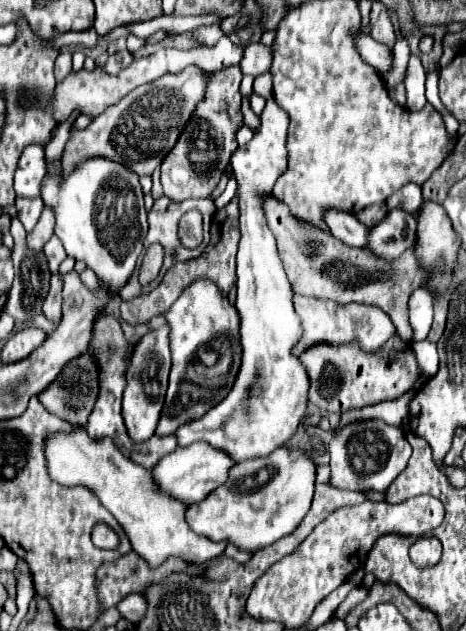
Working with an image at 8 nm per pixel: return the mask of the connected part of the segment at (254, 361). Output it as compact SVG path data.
M271 98L271 100L267 100L267 104L261 112L261 126L255 132L253 140L247 146L239 148L231 156L231 166L233 166L233 172L235 172L237 184L239 184L237 194L239 194L239 212L241 212L241 216L239 216L241 242L239 242L239 252L237 252L237 302L235 302L235 308L241 318L241 328L239 328L241 348L243 348L241 370L237 372L235 384L223 402L219 402L215 408L211 408L203 418L183 424L175 432L179 446L187 446L187 444L205 440L213 448L227 452L235 462L245 462L251 458L269 456L279 446L285 446L293 438L293 434L297 432L299 424L305 420L307 404L309 404L307 402L307 390L309 390L307 370L305 370L301 358L297 354L293 354L293 346L295 346L295 342L299 342L303 328L299 322L299 314L295 314L293 288L287 280L281 258L277 254L275 238L273 238L271 230L267 228L263 208L261 208L263 196L273 190L275 180L287 170L287 130L289 130L289 116Z

